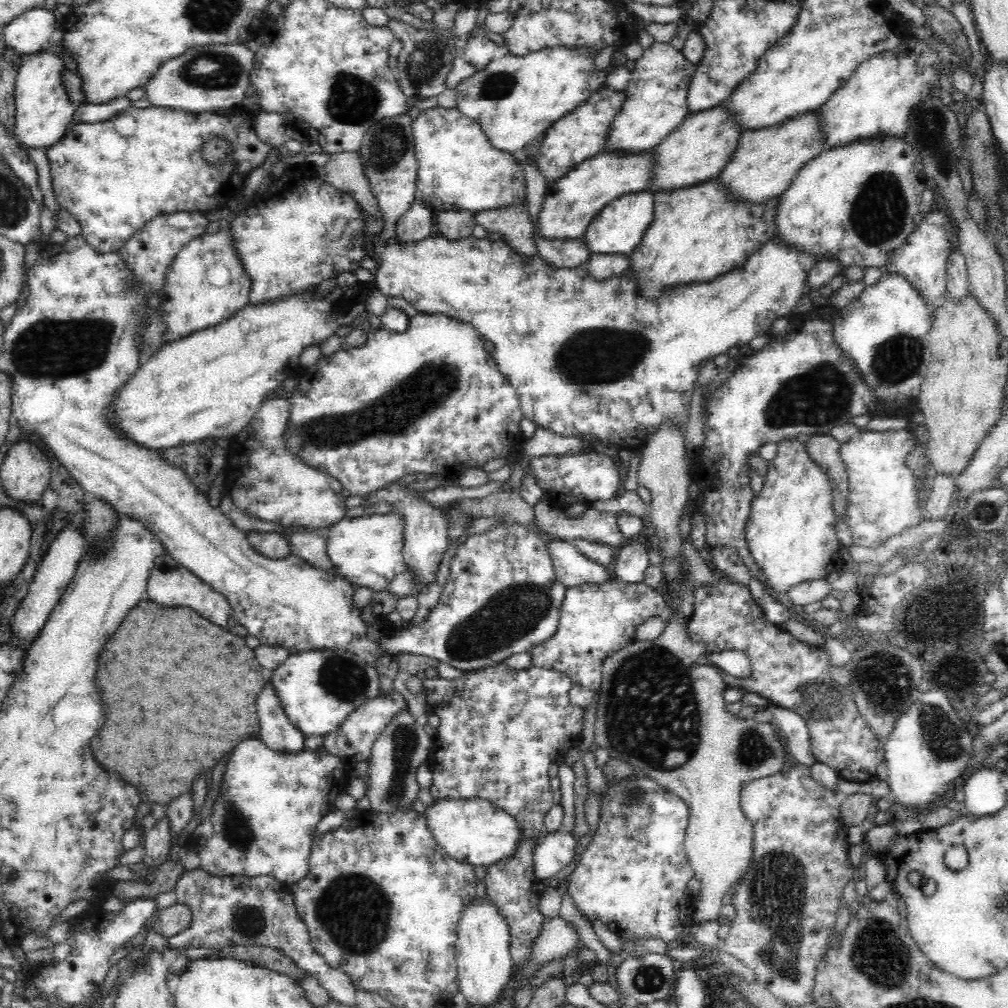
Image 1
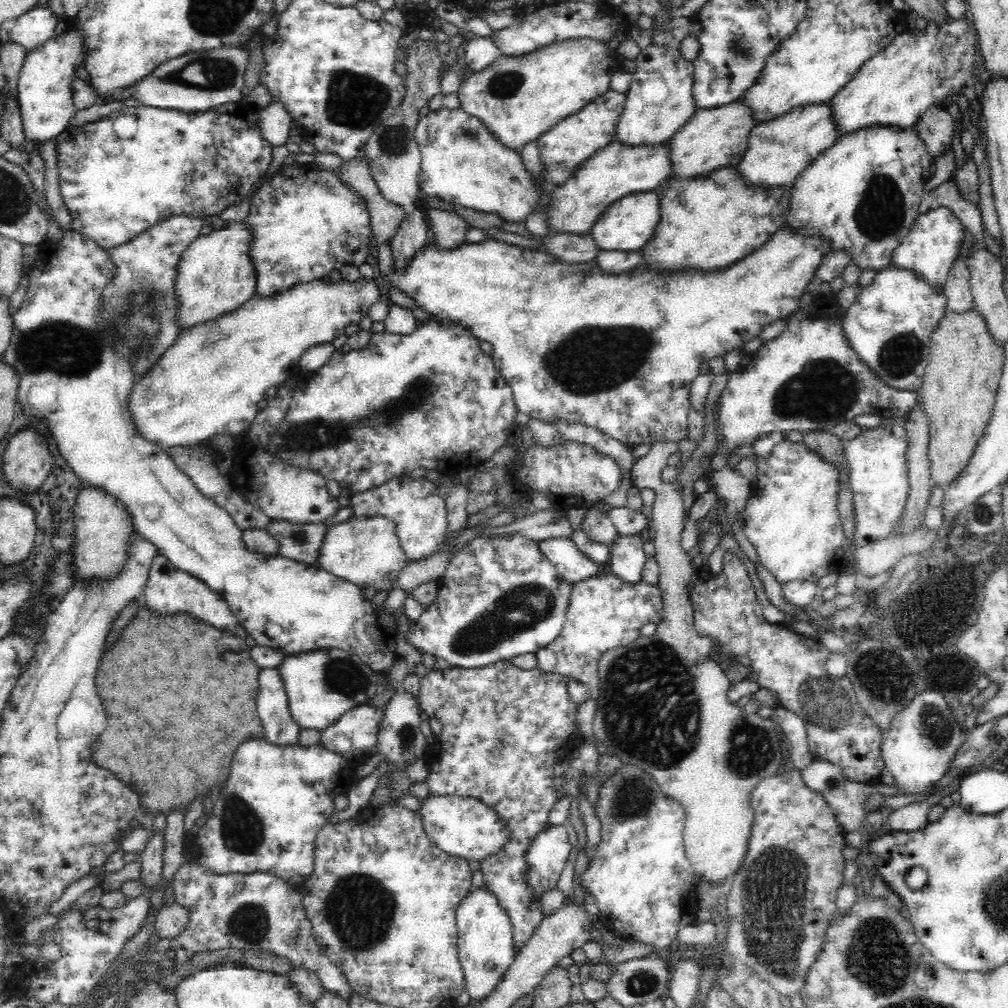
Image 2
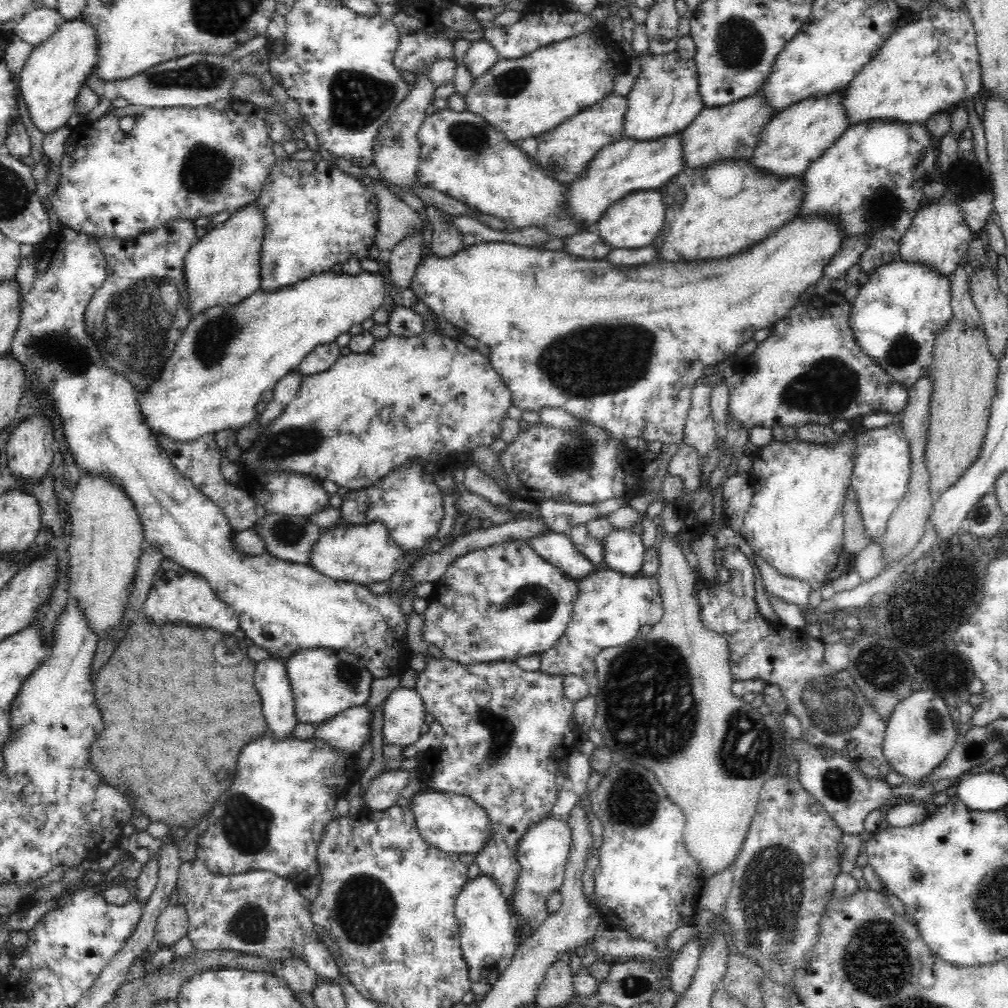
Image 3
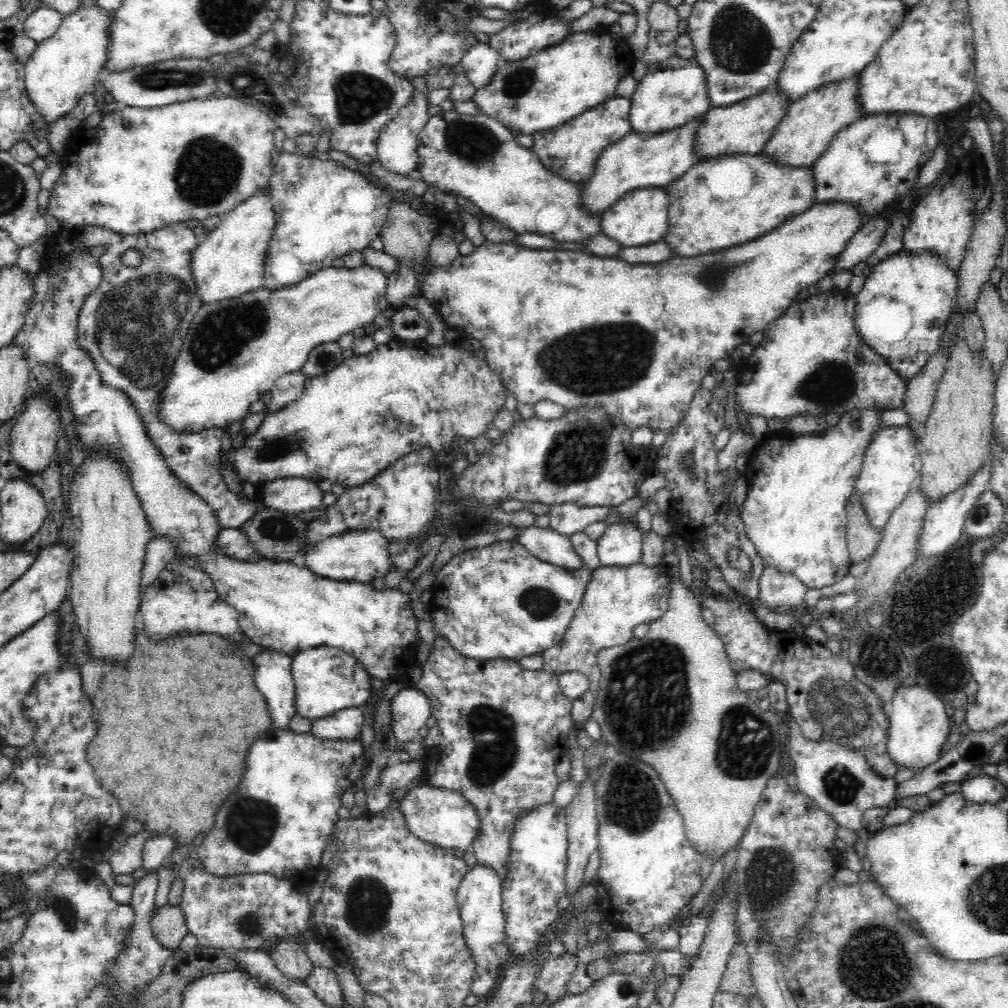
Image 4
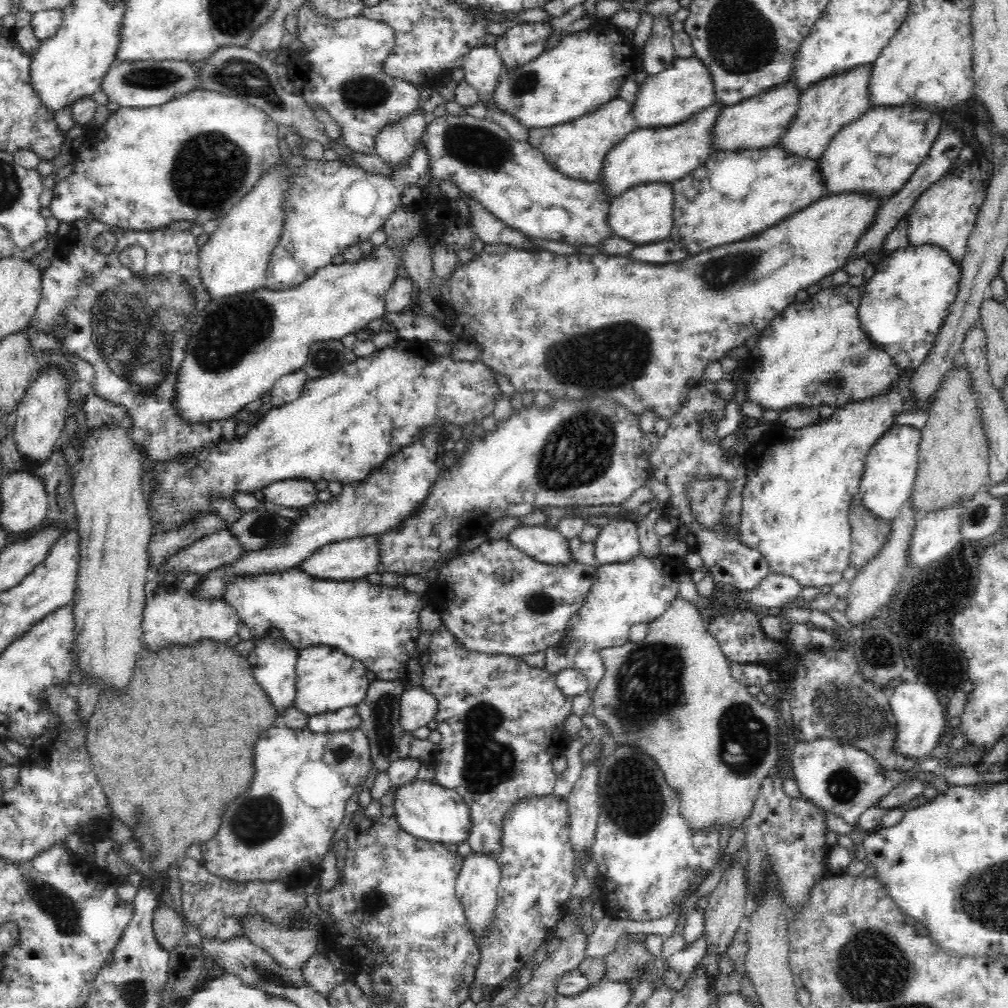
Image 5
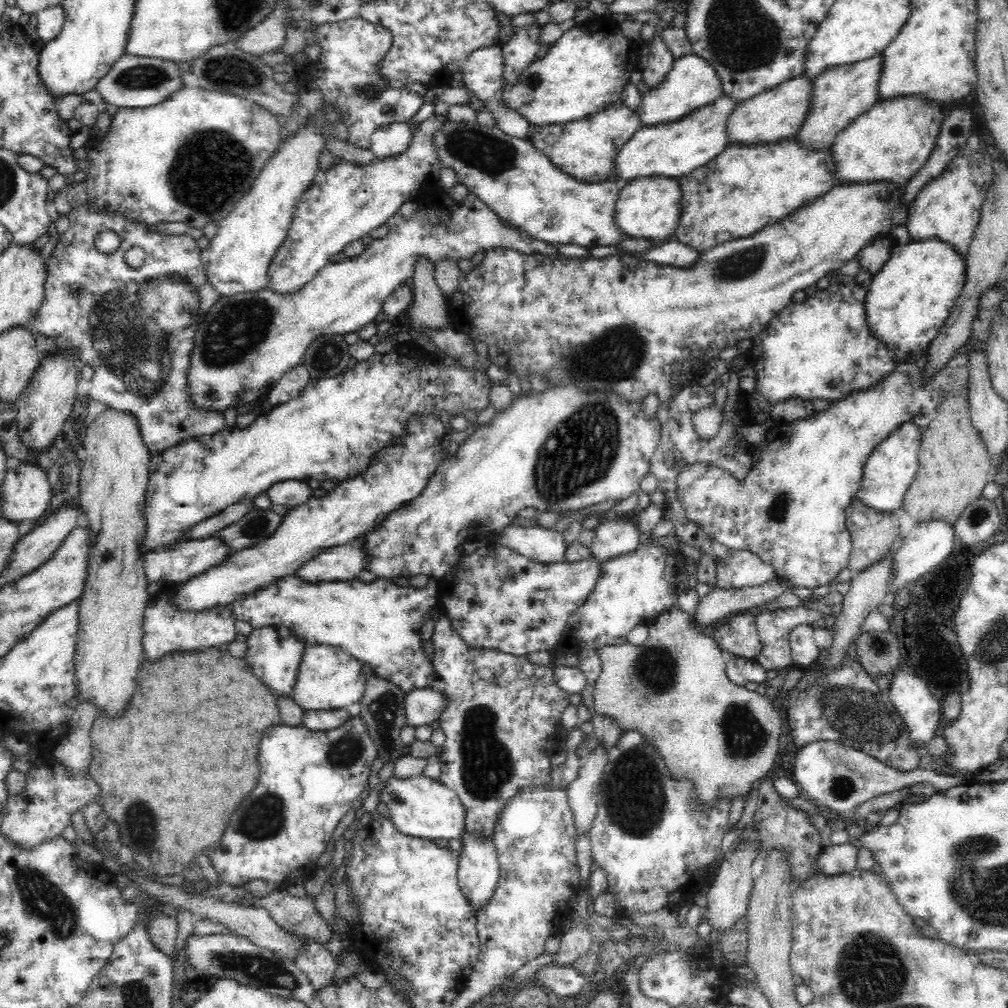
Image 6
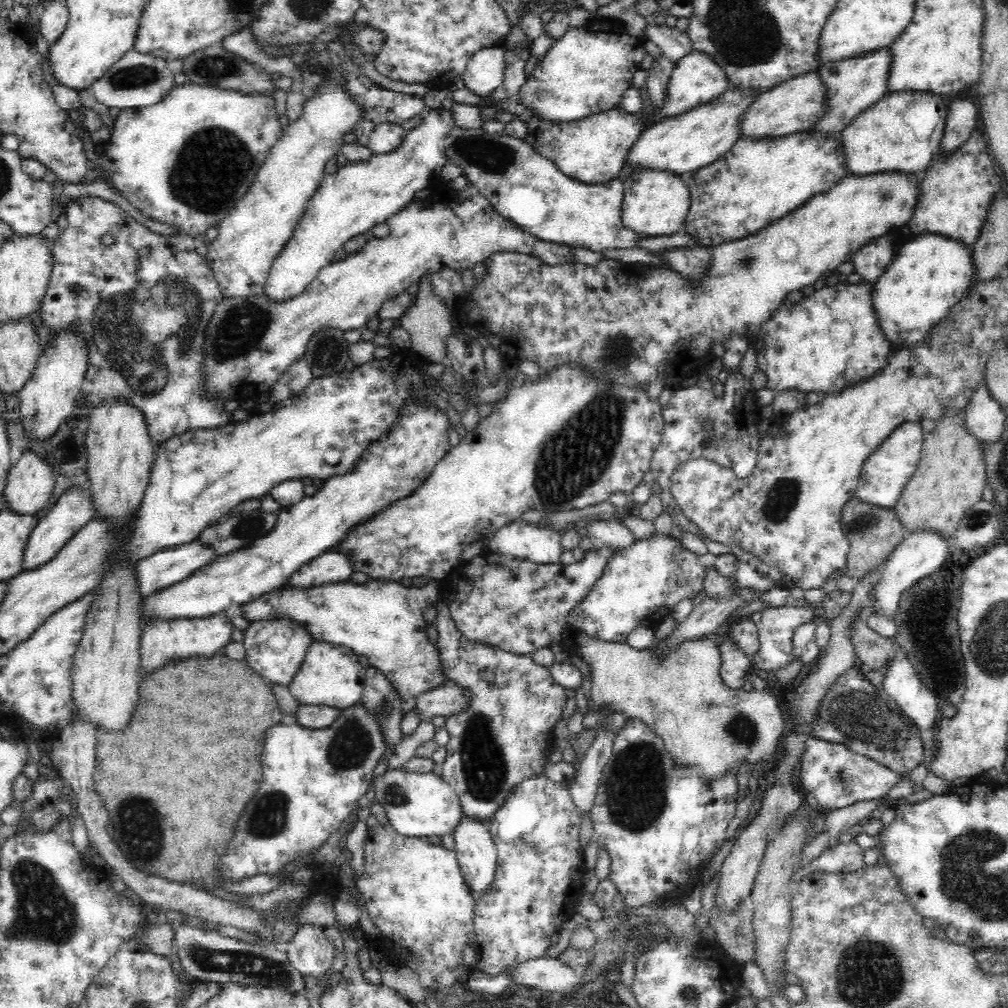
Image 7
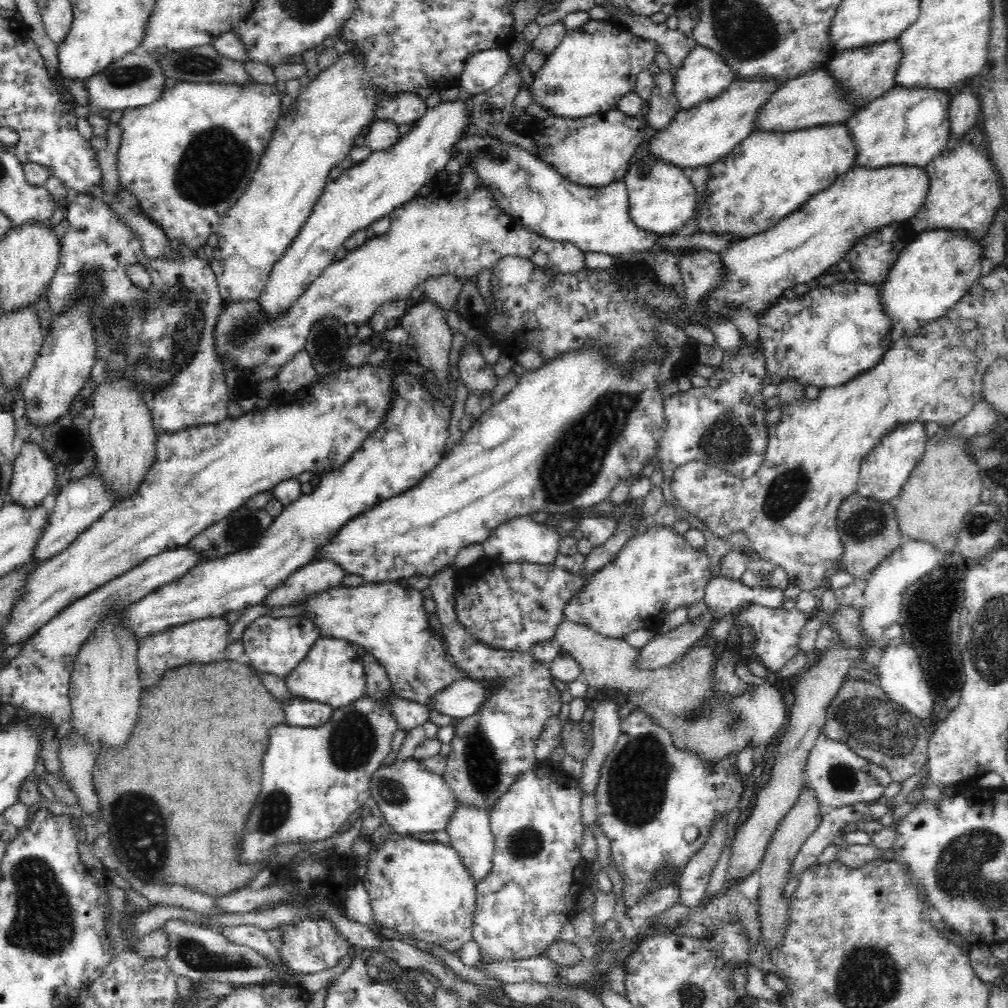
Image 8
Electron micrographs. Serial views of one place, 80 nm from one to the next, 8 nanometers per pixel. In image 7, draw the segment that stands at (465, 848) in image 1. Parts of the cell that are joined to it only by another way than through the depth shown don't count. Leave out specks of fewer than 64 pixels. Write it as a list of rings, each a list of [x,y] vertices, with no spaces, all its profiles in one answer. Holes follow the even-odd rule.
[[[404,769],[386,770],[384,774],[373,777],[373,787],[375,803],[384,807],[389,823],[394,830],[402,836],[424,838],[425,836],[444,836],[452,834],[456,824],[462,819],[462,807],[460,806],[459,797],[444,780],[438,772],[406,772]]]

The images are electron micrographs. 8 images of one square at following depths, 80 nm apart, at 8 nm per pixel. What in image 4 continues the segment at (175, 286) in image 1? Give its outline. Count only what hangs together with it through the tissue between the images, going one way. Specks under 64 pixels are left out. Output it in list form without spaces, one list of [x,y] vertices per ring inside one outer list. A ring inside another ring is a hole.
[[[268,187],[256,191],[221,217],[215,229],[201,238],[191,257],[191,275],[202,303],[234,299],[264,287],[266,255],[274,229],[275,212]]]

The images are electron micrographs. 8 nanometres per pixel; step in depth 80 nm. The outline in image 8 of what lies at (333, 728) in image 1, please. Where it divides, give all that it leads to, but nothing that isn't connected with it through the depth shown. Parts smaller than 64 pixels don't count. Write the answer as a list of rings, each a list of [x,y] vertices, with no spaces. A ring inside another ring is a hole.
[[[326,636],[318,638],[304,660],[301,660],[284,679],[286,687],[293,696],[327,704],[333,709],[353,704],[365,696],[366,692],[365,670],[355,646],[351,646],[347,640],[328,639]]]

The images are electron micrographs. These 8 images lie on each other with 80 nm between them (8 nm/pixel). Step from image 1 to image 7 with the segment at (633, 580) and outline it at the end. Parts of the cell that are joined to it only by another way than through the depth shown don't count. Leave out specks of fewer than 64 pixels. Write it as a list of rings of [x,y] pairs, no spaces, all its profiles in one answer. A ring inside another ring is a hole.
[[[592,520],[586,524],[587,537],[593,544],[594,549],[611,546],[616,551],[626,548],[634,542],[635,537],[620,521],[596,521]]]

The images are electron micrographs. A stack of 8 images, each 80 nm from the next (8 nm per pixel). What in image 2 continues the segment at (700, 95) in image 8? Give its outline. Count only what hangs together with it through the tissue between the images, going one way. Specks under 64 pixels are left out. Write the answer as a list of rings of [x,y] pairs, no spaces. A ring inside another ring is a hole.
[[[649,45],[635,58],[637,70],[625,94],[625,107],[615,128],[615,141],[632,147],[668,142],[698,110],[693,97],[693,61],[682,57],[678,48]]]

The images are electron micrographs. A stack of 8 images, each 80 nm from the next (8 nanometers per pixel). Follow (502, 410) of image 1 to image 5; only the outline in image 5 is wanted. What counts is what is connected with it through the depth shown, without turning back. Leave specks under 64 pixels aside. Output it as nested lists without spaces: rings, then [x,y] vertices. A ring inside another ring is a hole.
[[[384,347],[381,350],[374,351],[366,358],[358,357],[353,363],[346,363],[338,372],[330,373],[330,376],[322,376],[318,379],[310,379],[306,382],[301,395],[292,402],[284,403],[284,406],[273,407],[267,413],[258,418],[257,422],[251,425],[248,432],[243,436],[234,436],[234,438],[226,439],[221,437],[218,444],[208,444],[203,448],[194,448],[193,452],[183,456],[174,456],[173,460],[158,460],[152,462],[154,472],[153,486],[150,486],[147,493],[147,502],[149,508],[149,516],[153,524],[153,534],[167,533],[168,531],[178,530],[182,526],[187,525],[187,521],[198,521],[200,518],[211,513],[212,499],[230,499],[233,500],[238,492],[246,494],[254,494],[257,490],[266,488],[266,485],[278,482],[281,480],[307,480],[314,482],[315,480],[327,480],[327,482],[340,482],[342,485],[364,480],[370,472],[382,464],[386,456],[398,452],[401,447],[406,447],[412,444],[416,438],[420,438],[420,432],[424,428],[432,426],[442,429],[442,436],[446,437],[446,432],[443,428],[444,420],[452,422],[452,424],[470,424],[470,422],[480,422],[482,418],[486,418],[488,414],[493,414],[494,404],[498,400],[500,390],[496,386],[495,374],[492,374],[489,366],[483,362],[452,362],[448,356],[434,355],[430,360],[424,358],[422,352],[400,352],[398,348]]]

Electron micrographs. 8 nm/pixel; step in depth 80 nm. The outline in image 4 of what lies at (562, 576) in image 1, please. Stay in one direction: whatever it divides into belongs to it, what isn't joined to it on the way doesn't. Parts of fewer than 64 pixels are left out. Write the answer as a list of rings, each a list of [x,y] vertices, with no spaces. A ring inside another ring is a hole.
[[[531,525],[519,528],[514,539],[528,550],[538,560],[553,564],[554,567],[562,567],[576,571],[582,568],[582,559],[574,551],[569,536],[556,532],[551,527],[548,529]]]

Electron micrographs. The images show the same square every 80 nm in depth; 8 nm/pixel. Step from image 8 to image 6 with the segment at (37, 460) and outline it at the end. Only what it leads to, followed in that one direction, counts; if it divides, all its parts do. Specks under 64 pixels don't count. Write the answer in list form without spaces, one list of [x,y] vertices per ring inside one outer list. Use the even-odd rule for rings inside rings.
[[[27,460],[20,462],[18,467],[8,469],[3,480],[1,492],[1,516],[12,523],[31,525],[45,514],[51,500],[51,486],[47,472],[40,468],[35,462],[32,464]]]

